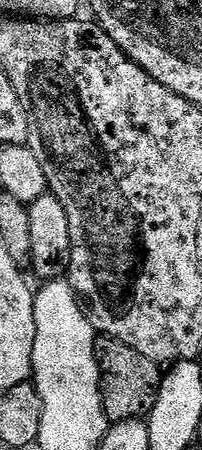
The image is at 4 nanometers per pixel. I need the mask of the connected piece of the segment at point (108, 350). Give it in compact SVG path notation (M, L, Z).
M108 338L96 341L95 355L97 370L101 374L101 405L105 408L106 417L113 422L148 417L157 397L158 365L131 350L131 346L123 346L123 342Z

